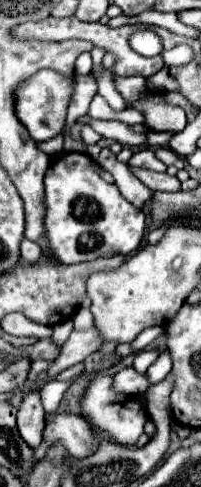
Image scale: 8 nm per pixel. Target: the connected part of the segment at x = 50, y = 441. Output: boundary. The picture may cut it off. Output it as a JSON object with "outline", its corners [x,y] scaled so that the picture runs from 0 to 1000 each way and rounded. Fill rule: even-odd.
{"outline":[[[244,852],[224,860],[214,910],[174,926],[174,947],[194,947],[254,914],[313,914],[363,938],[433,938],[473,922],[473,893],[403,852]]]}

